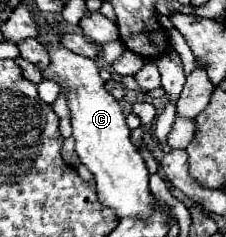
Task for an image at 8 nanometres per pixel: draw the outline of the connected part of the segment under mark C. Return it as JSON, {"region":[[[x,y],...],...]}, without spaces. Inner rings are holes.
{"region":[[[48,27],[48,35],[40,35],[40,43],[50,51],[50,67],[44,69],[44,77],[54,79],[56,83],[68,85],[68,105],[72,113],[72,129],[76,139],[76,153],[80,161],[88,167],[96,181],[98,201],[112,209],[118,219],[150,219],[154,213],[154,197],[148,185],[150,173],[138,153],[136,145],[130,139],[130,129],[122,113],[120,103],[104,89],[104,81],[98,75],[98,67],[92,59],[80,57],[60,45],[58,27]]]}

